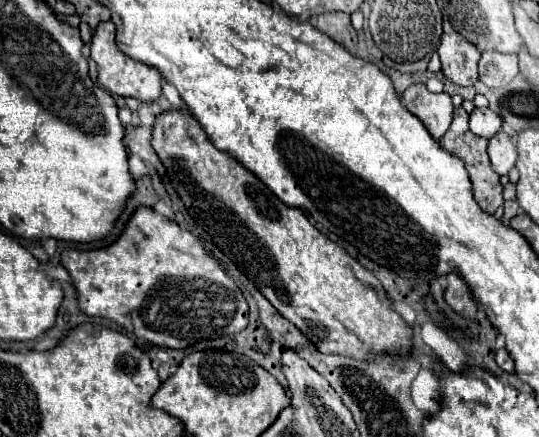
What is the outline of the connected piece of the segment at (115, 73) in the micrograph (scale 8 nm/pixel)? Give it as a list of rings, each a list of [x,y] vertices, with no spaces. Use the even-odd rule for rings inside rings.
[[[106,21],[106,23],[98,23],[98,27],[94,29],[94,35],[92,35],[92,59],[96,61],[98,65],[98,83],[102,85],[102,89],[106,89],[108,93],[112,95],[122,95],[122,97],[134,97],[138,101],[152,101],[152,99],[158,99],[160,93],[162,93],[162,87],[160,87],[160,73],[158,69],[150,67],[150,65],[142,65],[140,61],[134,61],[130,59],[128,55],[124,55],[116,41],[116,25],[112,21]]]

